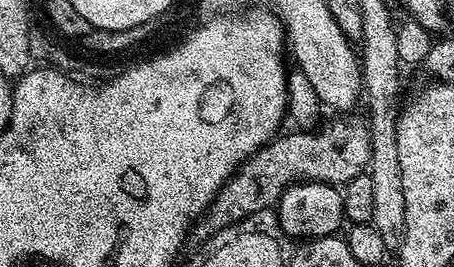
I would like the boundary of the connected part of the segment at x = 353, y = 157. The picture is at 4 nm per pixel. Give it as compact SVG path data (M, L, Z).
M363 119L360 120L336 120L333 124L325 123L317 132L291 130L292 132L285 131L277 135L239 164L235 172L224 181L224 185L216 191L216 196L212 199L214 208L209 208L212 214L204 216L206 222L197 219L194 232L196 229L201 238L207 238L223 228L247 221L262 209L279 204L280 196L289 184L319 182L343 186L358 178L358 174L368 172L371 162L371 134L369 125Z

